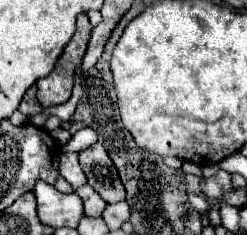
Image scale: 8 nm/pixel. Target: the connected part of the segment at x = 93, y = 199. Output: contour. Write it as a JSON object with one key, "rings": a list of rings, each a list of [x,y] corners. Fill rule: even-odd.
{"rings":[[[83,185],[81,189],[77,189],[77,195],[85,203],[85,215],[87,217],[101,217],[103,209],[105,209],[105,201],[99,197],[99,193],[95,193],[89,185]]]}

